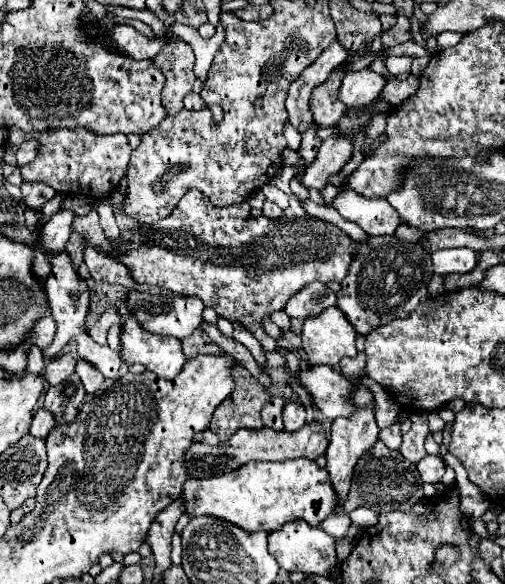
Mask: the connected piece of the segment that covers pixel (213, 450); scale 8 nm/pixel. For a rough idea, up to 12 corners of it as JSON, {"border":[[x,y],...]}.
{"border":[[240,429],[218,447],[192,443],[190,477],[234,471],[248,461],[316,459],[324,429]]}

